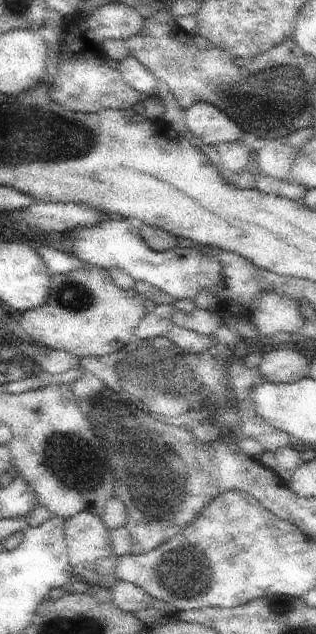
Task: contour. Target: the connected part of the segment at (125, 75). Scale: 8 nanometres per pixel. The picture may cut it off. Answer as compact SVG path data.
M132 55L119 62L118 72L130 88L141 94L142 99L158 94L157 78Z

